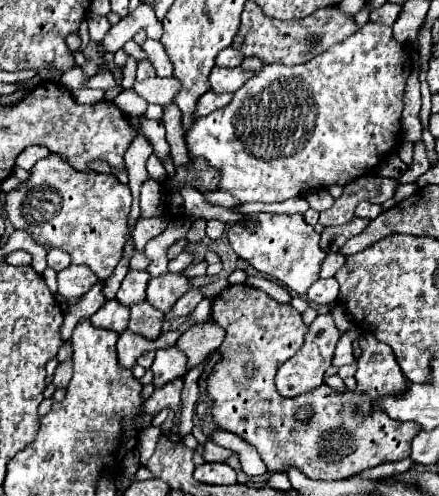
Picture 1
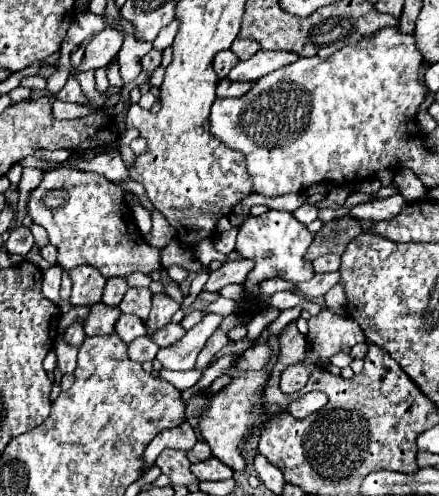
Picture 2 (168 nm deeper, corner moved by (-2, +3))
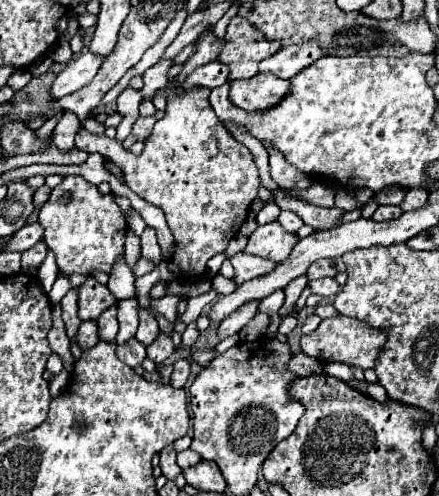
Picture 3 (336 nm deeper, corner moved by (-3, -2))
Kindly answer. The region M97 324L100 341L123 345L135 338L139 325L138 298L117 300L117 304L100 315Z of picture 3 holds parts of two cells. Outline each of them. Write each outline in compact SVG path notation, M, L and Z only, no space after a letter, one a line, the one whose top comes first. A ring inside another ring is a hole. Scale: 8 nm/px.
M138 298L117 300L117 320L119 324L119 331L115 343L123 345L126 341L135 338L135 333L138 329Z
M117 304L109 309L106 309L100 318L97 319L99 339L105 342L116 342L116 337L119 331L117 320Z

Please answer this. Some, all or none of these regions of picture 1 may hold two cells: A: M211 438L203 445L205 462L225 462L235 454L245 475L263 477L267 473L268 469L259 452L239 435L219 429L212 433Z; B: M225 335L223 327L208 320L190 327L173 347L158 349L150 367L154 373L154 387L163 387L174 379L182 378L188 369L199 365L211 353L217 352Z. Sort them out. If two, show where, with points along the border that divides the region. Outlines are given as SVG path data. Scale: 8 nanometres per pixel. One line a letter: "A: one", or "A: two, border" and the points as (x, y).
A: two, border (211, 440), (230, 449), (234, 453)
B: two, border (176, 345), (186, 356), (188, 368)

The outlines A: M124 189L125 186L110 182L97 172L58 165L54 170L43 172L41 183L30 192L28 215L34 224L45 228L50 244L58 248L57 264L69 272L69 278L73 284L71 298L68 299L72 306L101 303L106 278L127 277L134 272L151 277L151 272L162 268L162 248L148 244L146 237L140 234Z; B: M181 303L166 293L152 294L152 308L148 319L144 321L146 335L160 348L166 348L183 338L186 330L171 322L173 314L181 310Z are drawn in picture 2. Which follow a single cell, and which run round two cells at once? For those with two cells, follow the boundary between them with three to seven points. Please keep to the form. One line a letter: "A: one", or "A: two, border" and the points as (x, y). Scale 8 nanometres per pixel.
A: two, border (68, 271), (75, 266), (87, 264), (92, 265), (105, 278)
B: two, border (147, 320), (147, 325), (152, 331), (170, 323)

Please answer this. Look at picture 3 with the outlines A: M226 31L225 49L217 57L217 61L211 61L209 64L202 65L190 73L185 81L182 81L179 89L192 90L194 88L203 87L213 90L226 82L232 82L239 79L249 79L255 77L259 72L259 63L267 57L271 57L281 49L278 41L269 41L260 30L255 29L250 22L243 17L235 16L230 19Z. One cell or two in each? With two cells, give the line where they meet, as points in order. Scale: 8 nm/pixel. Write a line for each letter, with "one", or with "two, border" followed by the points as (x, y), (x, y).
A: two, border (217, 61), (222, 62), (227, 67), (228, 81)

